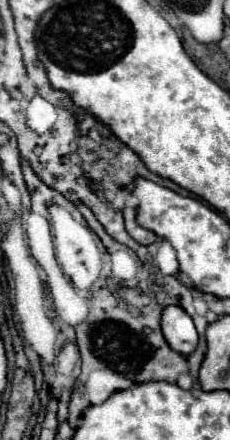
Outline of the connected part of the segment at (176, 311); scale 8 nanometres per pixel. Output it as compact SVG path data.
M166 306L160 316L162 334L170 348L182 356L190 356L198 346L198 332L192 318L178 306Z

